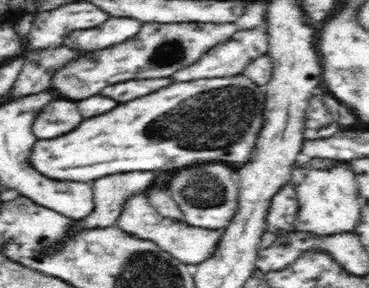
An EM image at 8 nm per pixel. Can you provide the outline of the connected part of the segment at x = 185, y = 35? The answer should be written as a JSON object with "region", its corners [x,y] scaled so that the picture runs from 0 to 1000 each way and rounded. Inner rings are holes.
{"region":[[[463,80],[463,87],[388,87],[382,115],[360,128],[350,149],[304,156],[295,170],[230,181],[230,198],[192,212],[171,240],[160,240],[144,267],[138,302],[165,330],[203,344],[236,344],[263,330],[274,302],[328,288],[328,281],[396,278],[463,267],[474,243],[528,219],[550,184],[583,163],[599,142],[615,142],[642,108],[637,80],[588,87],[588,80]]]}

